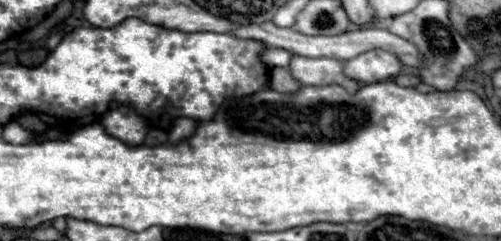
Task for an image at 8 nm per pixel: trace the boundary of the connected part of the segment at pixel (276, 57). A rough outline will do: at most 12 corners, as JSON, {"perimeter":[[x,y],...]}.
{"perimeter":[[266,47],[260,53],[268,69],[286,67],[290,51]]}

